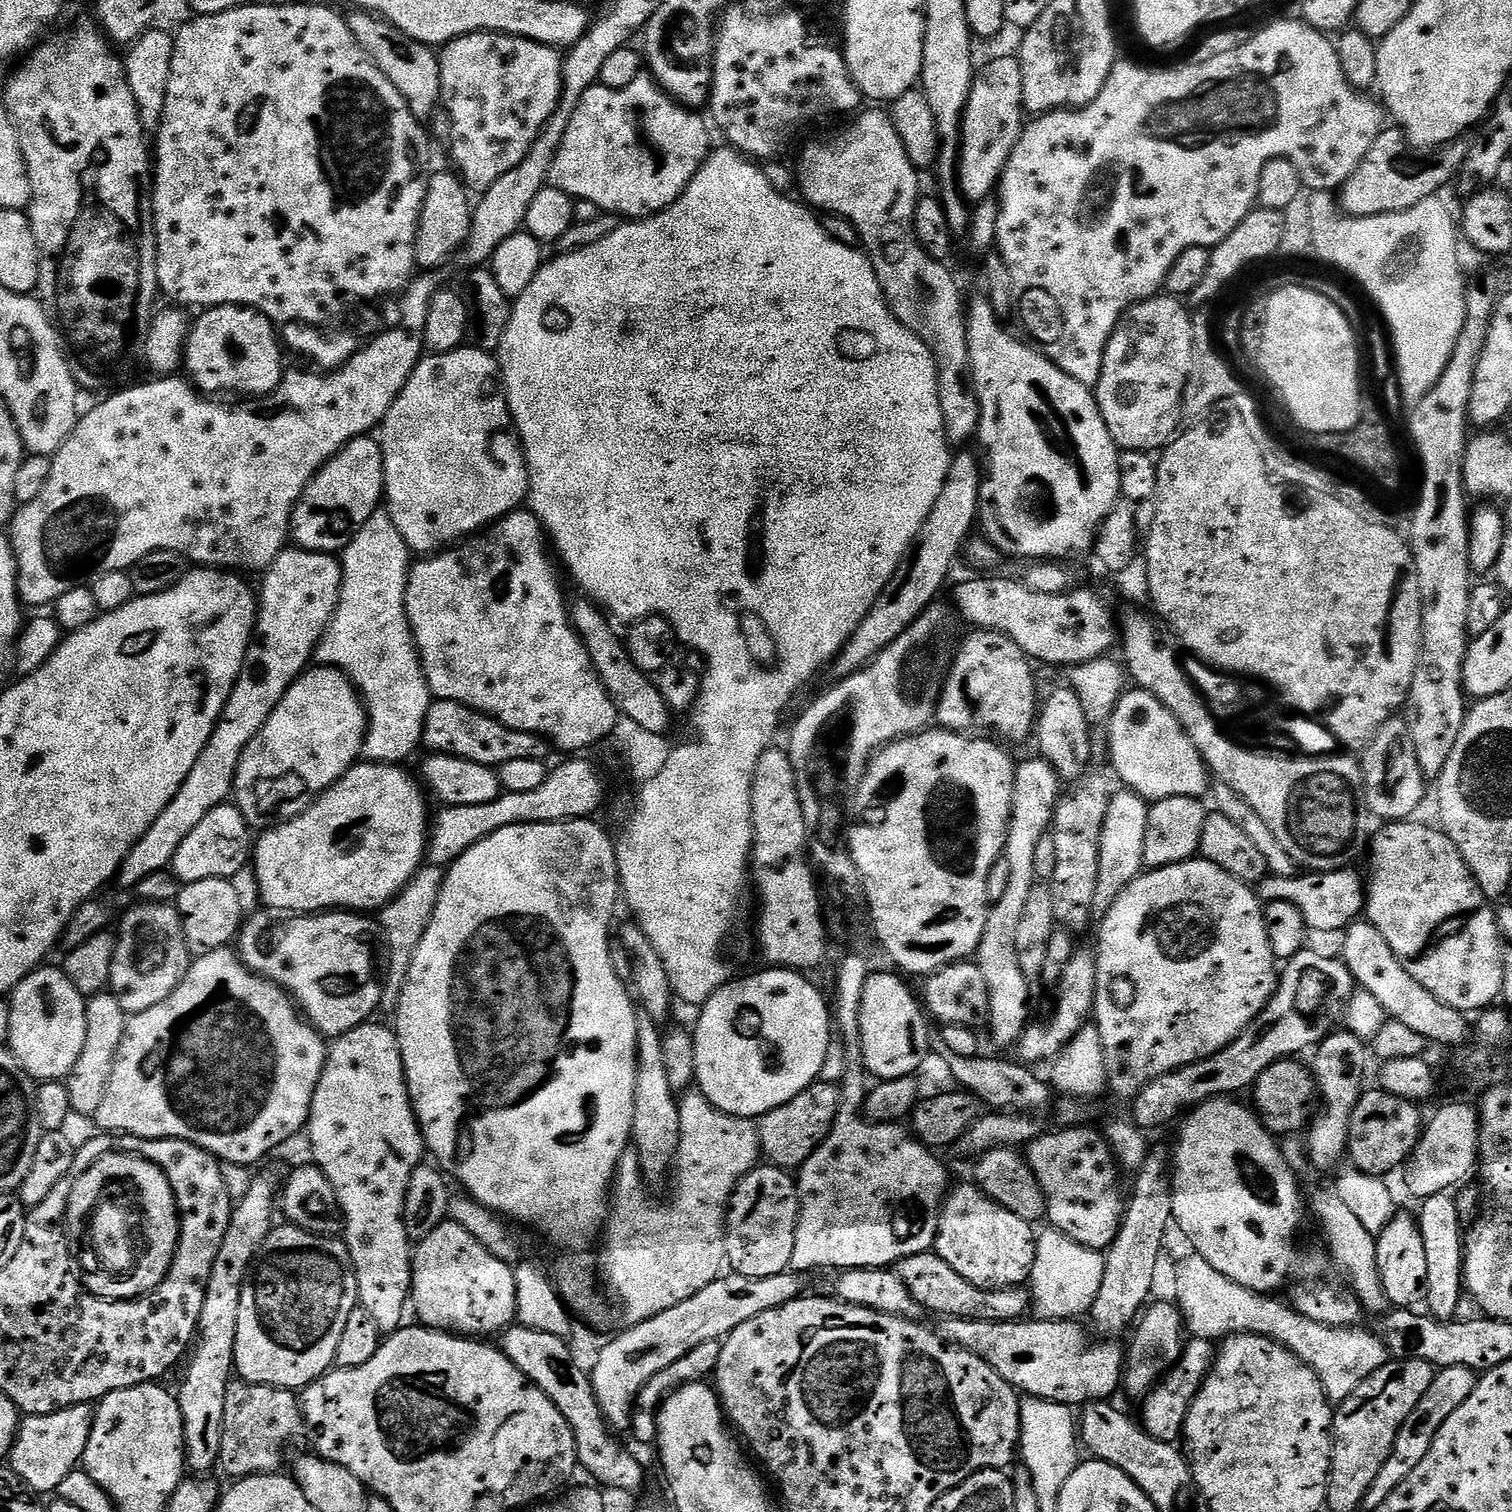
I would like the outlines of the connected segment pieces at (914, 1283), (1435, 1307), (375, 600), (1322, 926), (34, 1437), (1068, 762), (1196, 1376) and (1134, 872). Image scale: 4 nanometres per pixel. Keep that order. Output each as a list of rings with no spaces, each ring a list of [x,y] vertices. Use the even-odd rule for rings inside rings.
[[[935,1251],[914,1254],[910,1258],[901,1260],[899,1264],[895,1265],[894,1271],[898,1278],[906,1284],[906,1290],[910,1290],[912,1297],[920,1303],[921,1309],[925,1313],[933,1312],[936,1318],[951,1318],[954,1320],[1018,1320],[1030,1308],[1030,1292],[1027,1287],[979,1288],[970,1282],[966,1282],[966,1278],[962,1278],[962,1274],[958,1274],[958,1270],[950,1270],[950,1266],[946,1266],[946,1262],[942,1262],[942,1258],[936,1255]]]
[[[1451,1191],[1439,1192],[1430,1198],[1419,1201],[1418,1223],[1422,1234],[1422,1246],[1426,1249],[1426,1289],[1427,1311],[1436,1320],[1457,1319],[1460,1299],[1465,1299],[1464,1286],[1464,1238],[1465,1225],[1460,1225],[1462,1213],[1457,1197]]]
[[[377,510],[366,522],[366,526],[362,526],[362,530],[358,530],[358,534],[354,534],[351,542],[344,547],[342,559],[340,560],[340,568],[344,572],[344,581],[340,587],[340,601],[336,607],[334,618],[330,622],[330,626],[324,632],[324,637],[320,639],[320,644],[316,648],[314,657],[315,663],[320,666],[329,668],[337,668],[343,672],[356,691],[359,692],[361,700],[364,701],[364,708],[368,712],[368,732],[364,735],[364,751],[362,753],[365,761],[374,764],[394,764],[403,765],[403,760],[408,760],[416,751],[421,751],[424,742],[424,727],[426,726],[426,714],[430,710],[434,699],[432,691],[428,689],[428,683],[424,677],[424,668],[420,665],[420,654],[416,650],[416,640],[412,636],[412,627],[408,621],[408,611],[406,610],[406,590],[408,589],[408,569],[410,567],[410,549],[406,541],[402,538],[402,534],[398,534],[398,526],[394,526],[394,522],[390,518],[390,514],[386,510]]]
[[[1356,870],[1317,872],[1295,876],[1269,874],[1260,881],[1258,895],[1264,902],[1281,900],[1282,902],[1290,902],[1290,906],[1298,906],[1298,910],[1302,910],[1302,918],[1306,918],[1309,929],[1313,933],[1336,932],[1336,934],[1340,934],[1348,925],[1361,919],[1366,908],[1365,885],[1360,885],[1359,874],[1352,871]]]
[[[75,1404],[54,1414],[24,1416],[10,1453],[10,1467],[17,1478],[23,1480],[37,1494],[55,1493],[62,1478],[81,1467],[92,1433],[93,1415],[92,1404]]]
[[[1071,686],[1064,688],[1056,688],[1048,697],[1043,697],[1042,703],[1038,708],[1036,718],[1036,727],[1034,729],[1034,741],[1036,740],[1035,751],[1046,762],[1050,762],[1050,766],[1054,766],[1054,770],[1059,774],[1061,781],[1073,782],[1090,772],[1092,764],[1092,729],[1093,725],[1083,709],[1079,696]]]
[[[1189,1339],[1184,1345],[1184,1352],[1180,1360],[1168,1373],[1161,1378],[1160,1383],[1143,1397],[1144,1420],[1142,1427],[1149,1432],[1158,1442],[1176,1444],[1183,1437],[1184,1423],[1190,1414],[1190,1406],[1198,1394],[1204,1380],[1212,1370],[1214,1359],[1214,1344],[1210,1340]]]
[[[1120,790],[1111,797],[1109,810],[1102,823],[1101,848],[1098,854],[1098,882],[1094,890],[1093,911],[1104,915],[1114,904],[1118,894],[1130,886],[1145,871],[1142,850],[1146,846],[1146,822],[1149,801],[1143,800],[1137,792]]]

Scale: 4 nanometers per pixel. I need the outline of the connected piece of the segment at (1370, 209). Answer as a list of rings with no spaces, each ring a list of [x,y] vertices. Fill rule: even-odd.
[[[1388,126],[1378,134],[1374,146],[1366,154],[1366,158],[1350,174],[1350,178],[1338,189],[1338,203],[1340,211],[1346,216],[1381,216],[1387,212],[1401,212],[1418,206],[1418,202],[1431,200],[1437,195],[1439,188],[1444,188],[1448,183],[1455,181],[1460,175],[1460,168],[1466,162],[1469,145],[1463,139],[1445,144],[1443,148],[1435,150],[1417,150],[1406,139],[1399,127]]]

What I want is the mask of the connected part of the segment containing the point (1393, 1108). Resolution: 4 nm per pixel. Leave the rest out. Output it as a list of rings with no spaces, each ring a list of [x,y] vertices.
[[[1365,1091],[1358,1106],[1354,1106],[1346,1156],[1351,1167],[1367,1175],[1384,1178],[1395,1168],[1403,1169],[1416,1148],[1422,1131],[1421,1105],[1414,1100],[1398,1098],[1398,1094],[1375,1091]]]

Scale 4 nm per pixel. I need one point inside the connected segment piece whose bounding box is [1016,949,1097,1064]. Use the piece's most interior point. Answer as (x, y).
(1076, 991)

